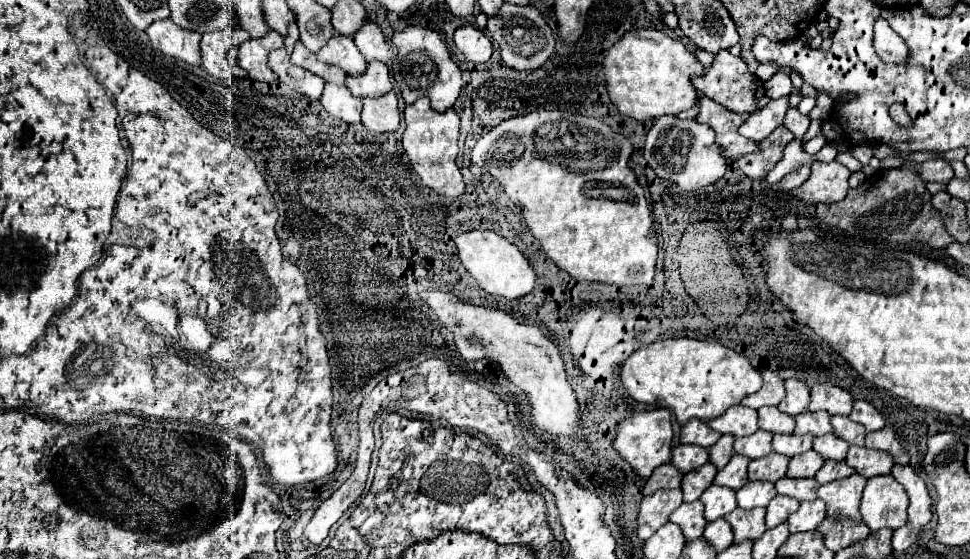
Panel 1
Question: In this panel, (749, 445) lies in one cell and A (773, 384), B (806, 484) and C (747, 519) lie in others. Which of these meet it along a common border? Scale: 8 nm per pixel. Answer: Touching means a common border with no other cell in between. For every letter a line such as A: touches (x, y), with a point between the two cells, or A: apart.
A: apart
B: apart
C: apart

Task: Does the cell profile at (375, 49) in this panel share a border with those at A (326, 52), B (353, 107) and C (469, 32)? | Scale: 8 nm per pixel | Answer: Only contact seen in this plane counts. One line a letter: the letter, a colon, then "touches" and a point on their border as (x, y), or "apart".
A: touches (359, 50)
B: apart
C: apart

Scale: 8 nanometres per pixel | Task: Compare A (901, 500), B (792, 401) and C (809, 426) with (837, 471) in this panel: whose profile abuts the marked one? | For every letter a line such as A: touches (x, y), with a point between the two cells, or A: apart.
A: apart
B: apart
C: apart

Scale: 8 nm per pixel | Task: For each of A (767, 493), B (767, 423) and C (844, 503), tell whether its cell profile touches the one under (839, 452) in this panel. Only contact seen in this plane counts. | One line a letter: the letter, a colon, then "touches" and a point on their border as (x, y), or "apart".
A: apart
B: apart
C: apart

